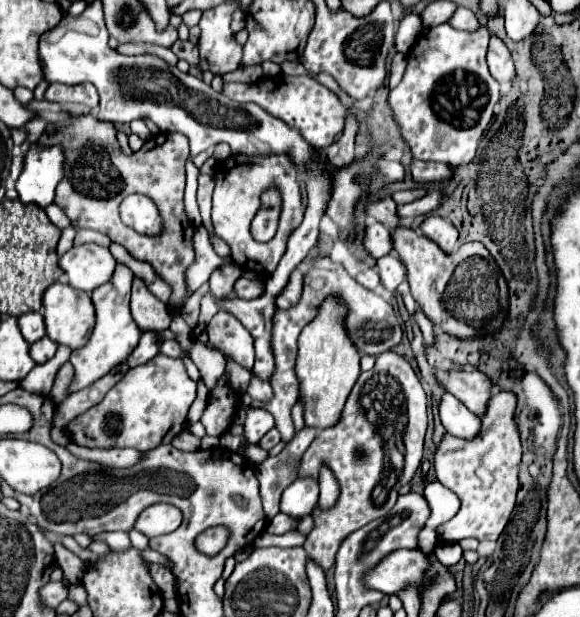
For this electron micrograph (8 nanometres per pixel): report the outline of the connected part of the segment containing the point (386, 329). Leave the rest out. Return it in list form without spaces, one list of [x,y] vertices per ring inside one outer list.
[[[313,257],[311,261],[311,269],[303,275],[303,295],[297,301],[297,305],[289,307],[289,309],[277,309],[273,315],[273,335],[271,335],[271,351],[275,357],[275,371],[269,379],[271,387],[273,387],[273,397],[269,401],[253,401],[251,407],[261,407],[265,411],[269,411],[275,419],[275,427],[281,431],[283,441],[291,441],[295,429],[293,429],[293,419],[291,419],[291,407],[297,403],[299,394],[299,382],[295,375],[295,359],[297,356],[297,340],[301,333],[301,329],[311,323],[311,319],[315,319],[321,303],[327,297],[339,297],[343,299],[343,303],[347,305],[347,315],[345,315],[345,331],[349,335],[349,339],[353,341],[353,345],[357,347],[357,351],[361,355],[381,355],[385,351],[389,351],[391,347],[395,347],[401,341],[401,325],[395,317],[393,307],[379,297],[377,293],[365,289],[363,285],[359,285],[341,263],[331,261],[329,257]]]

